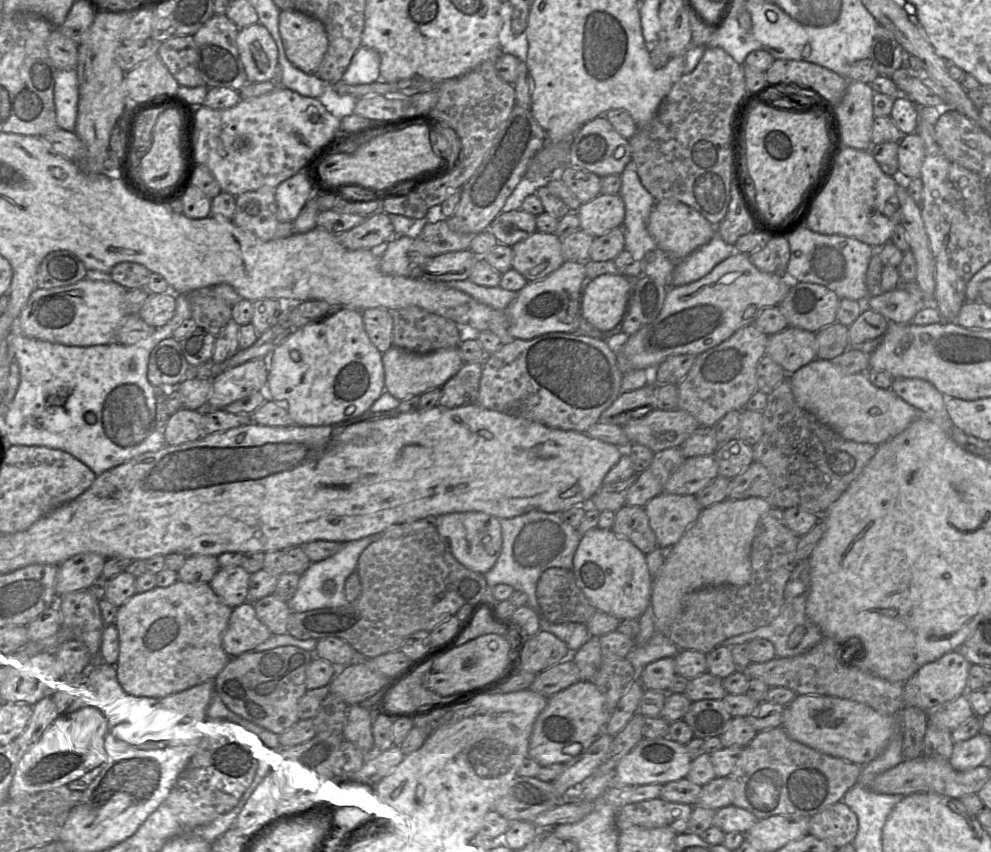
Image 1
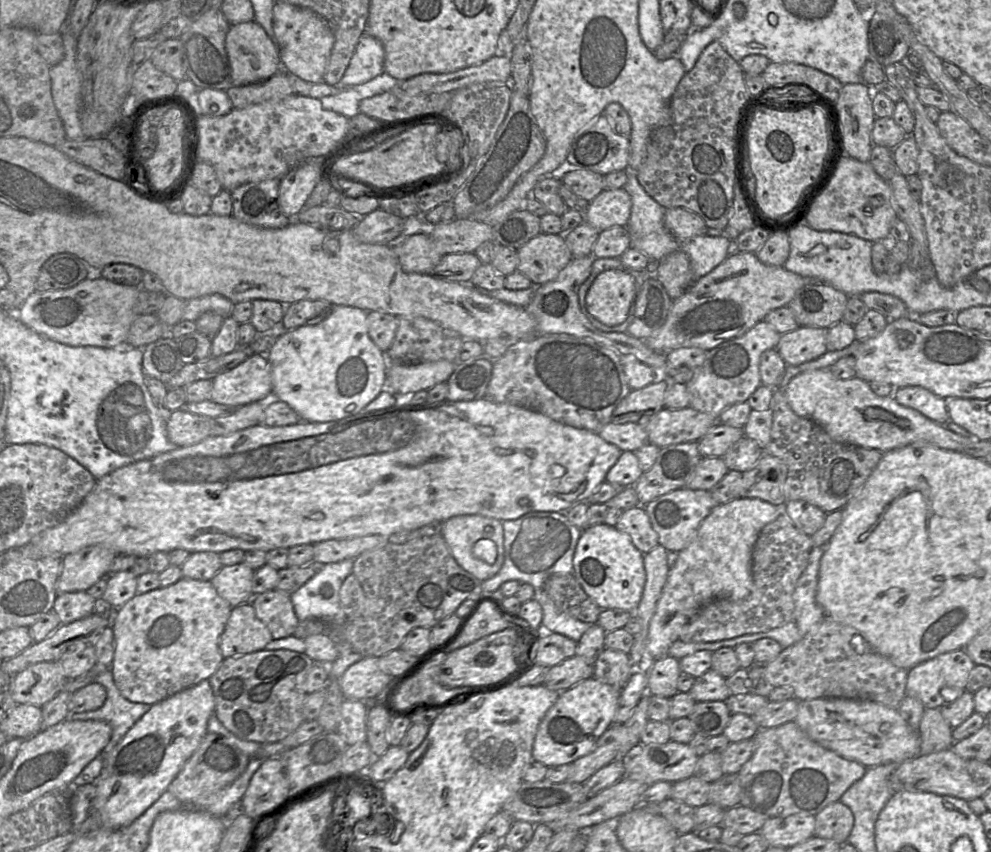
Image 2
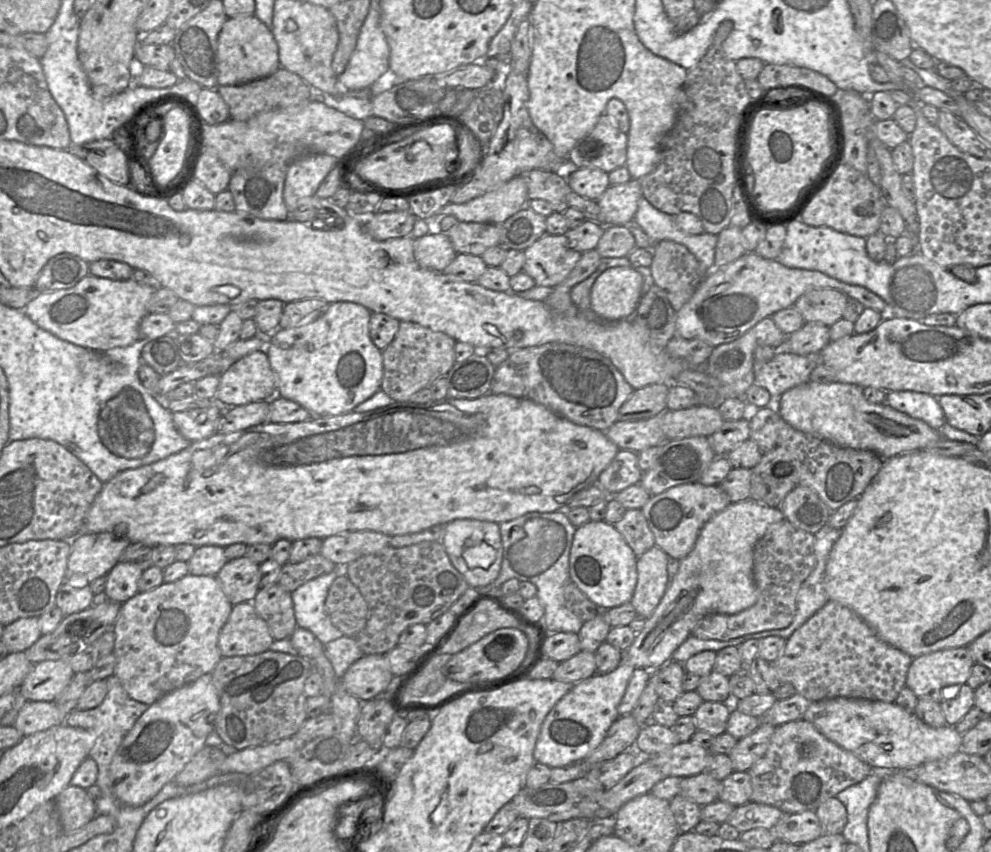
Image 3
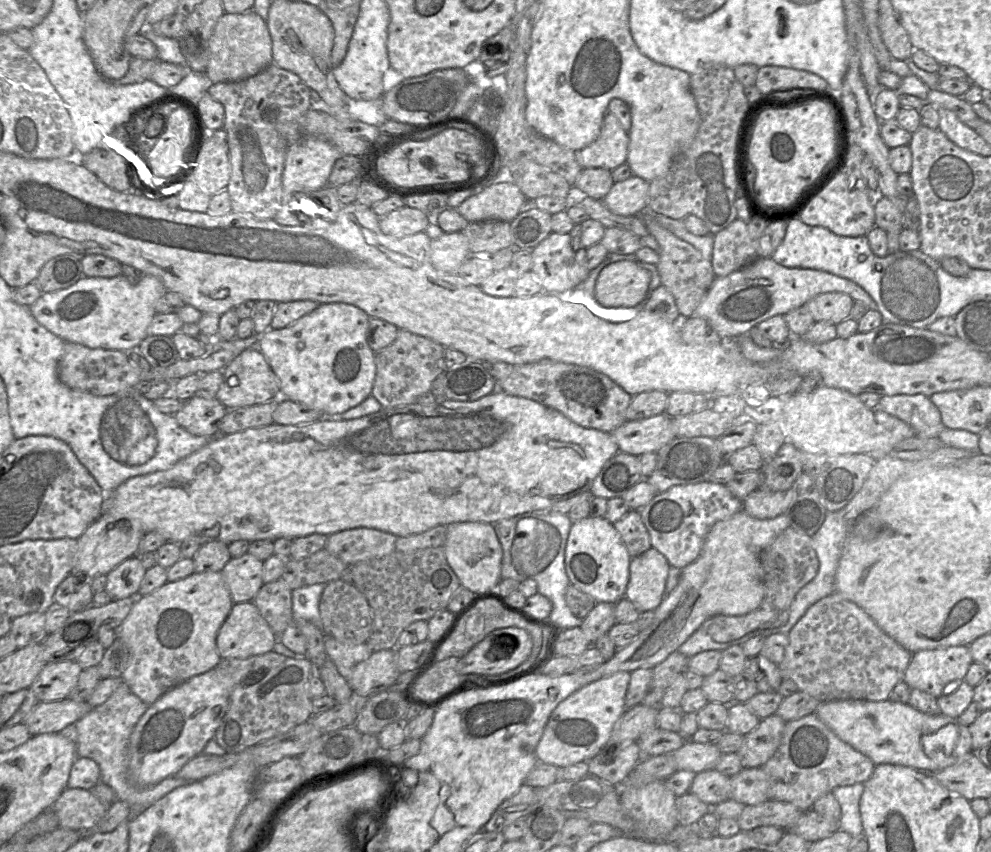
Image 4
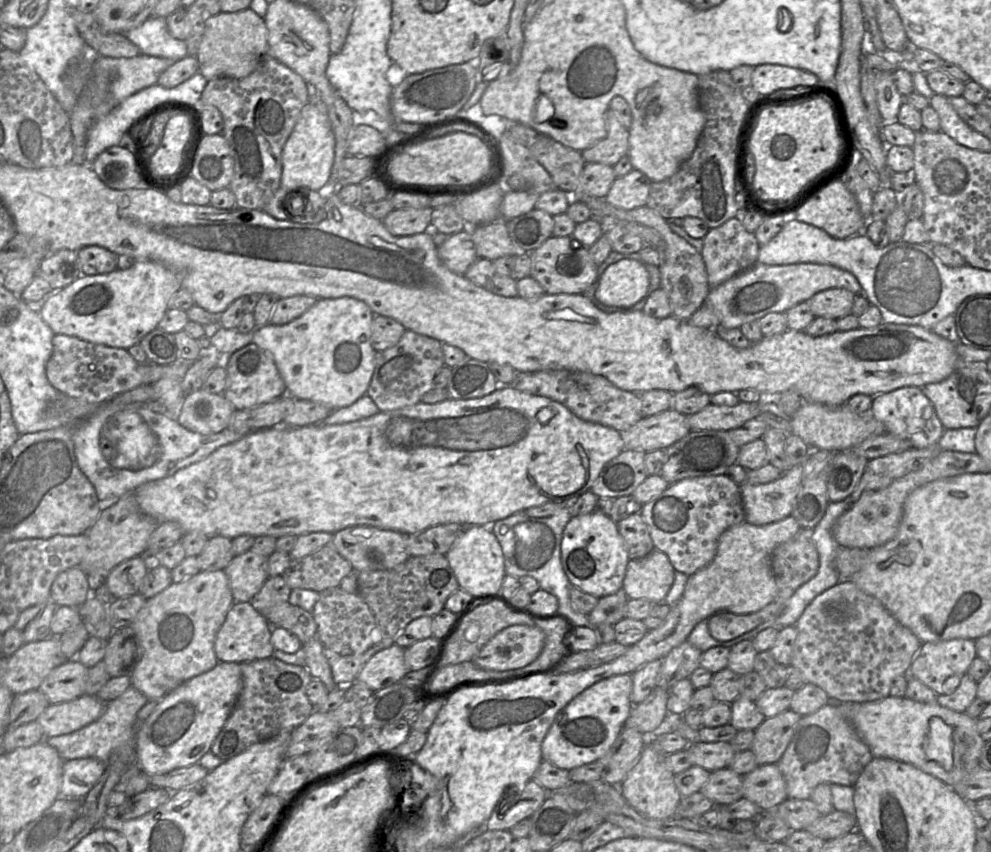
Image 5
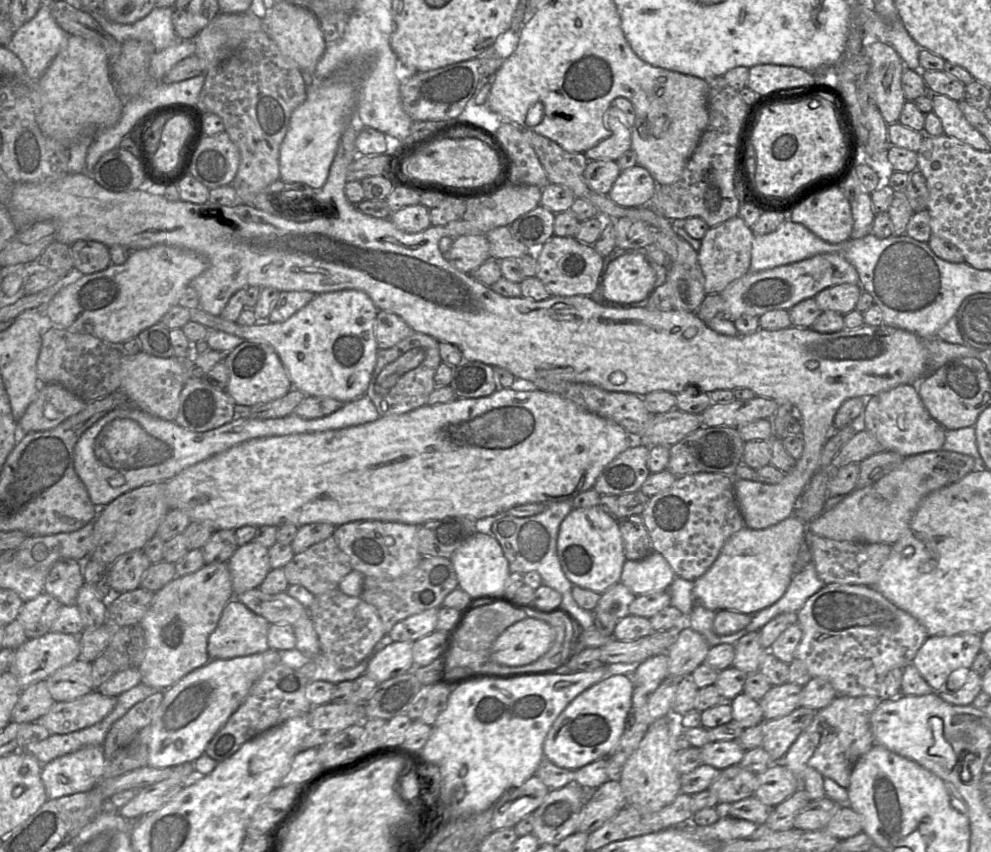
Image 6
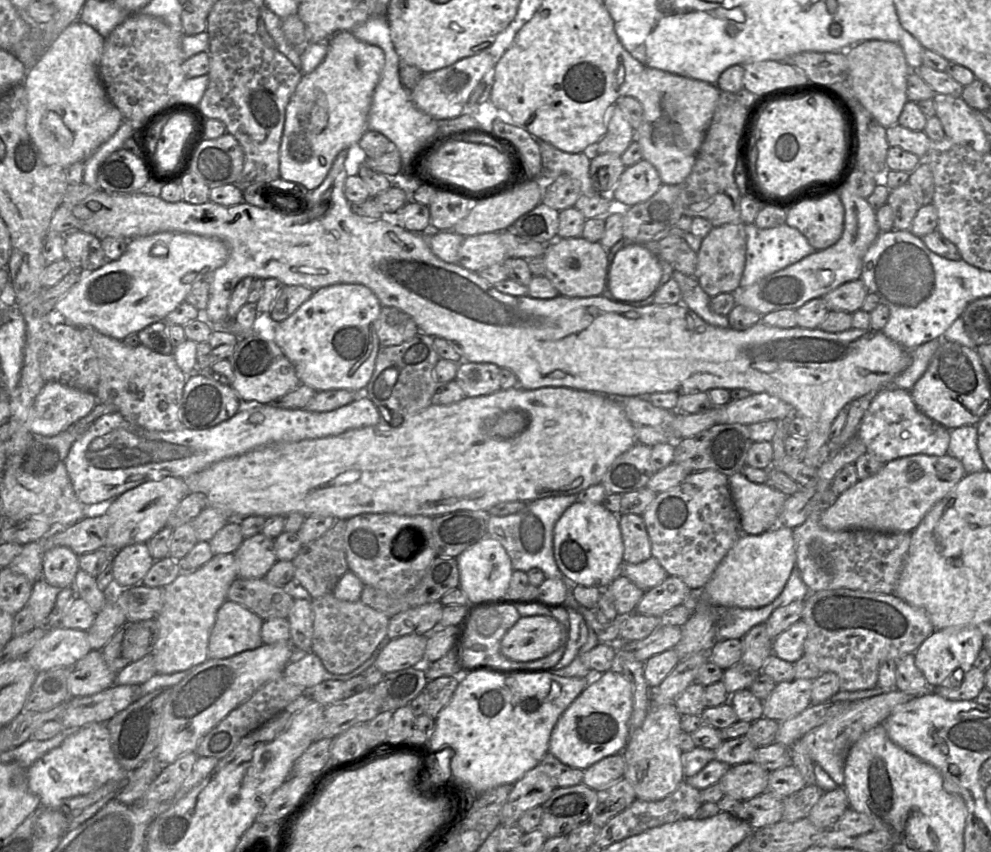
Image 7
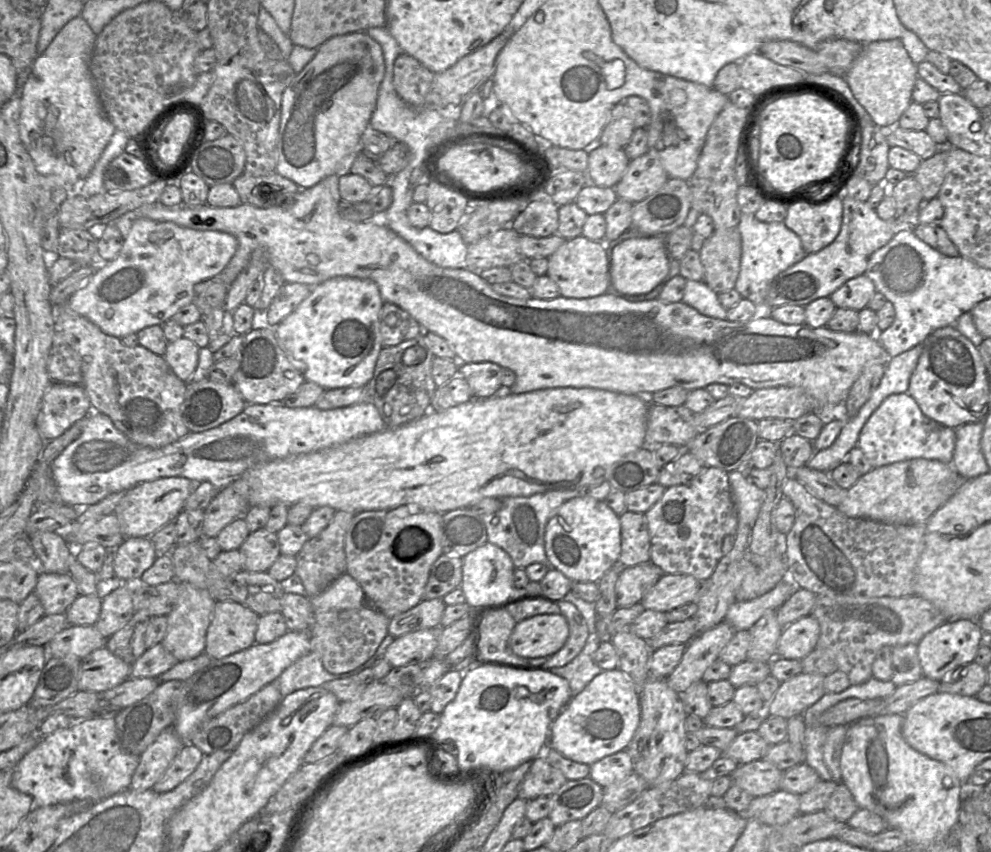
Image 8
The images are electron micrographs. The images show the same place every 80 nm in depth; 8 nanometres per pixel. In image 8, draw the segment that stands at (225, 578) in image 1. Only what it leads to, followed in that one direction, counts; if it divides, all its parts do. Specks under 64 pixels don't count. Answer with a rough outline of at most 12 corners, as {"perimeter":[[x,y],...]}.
{"perimeter":[[250,533],[239,550],[244,570],[267,572],[281,555],[277,533]]}

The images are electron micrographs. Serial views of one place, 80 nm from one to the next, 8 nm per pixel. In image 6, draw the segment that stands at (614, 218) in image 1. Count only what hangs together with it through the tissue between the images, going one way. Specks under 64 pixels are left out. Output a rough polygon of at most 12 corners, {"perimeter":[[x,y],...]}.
{"perimeter":[[637,164],[621,171],[607,195],[618,206],[650,202],[657,187]]}

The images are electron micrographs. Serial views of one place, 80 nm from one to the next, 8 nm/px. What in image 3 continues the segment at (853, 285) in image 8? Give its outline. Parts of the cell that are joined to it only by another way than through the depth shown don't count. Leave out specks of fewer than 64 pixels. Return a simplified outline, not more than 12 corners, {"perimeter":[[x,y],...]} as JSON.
{"perimeter":[[814,289],[794,307],[807,323],[831,327],[843,318],[849,297]]}

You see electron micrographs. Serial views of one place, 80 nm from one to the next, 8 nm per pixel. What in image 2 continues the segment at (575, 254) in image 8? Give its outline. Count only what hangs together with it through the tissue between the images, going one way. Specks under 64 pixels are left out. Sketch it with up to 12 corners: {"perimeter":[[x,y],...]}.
{"perimeter":[[539,233],[517,249],[534,286],[573,259],[563,234]]}

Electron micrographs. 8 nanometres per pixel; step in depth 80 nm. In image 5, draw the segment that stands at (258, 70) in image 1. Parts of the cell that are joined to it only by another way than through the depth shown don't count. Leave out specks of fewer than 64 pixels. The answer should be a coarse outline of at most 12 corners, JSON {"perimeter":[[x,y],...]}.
{"perimeter":[[250,8],[205,23],[196,58],[207,81],[250,75],[268,54]]}

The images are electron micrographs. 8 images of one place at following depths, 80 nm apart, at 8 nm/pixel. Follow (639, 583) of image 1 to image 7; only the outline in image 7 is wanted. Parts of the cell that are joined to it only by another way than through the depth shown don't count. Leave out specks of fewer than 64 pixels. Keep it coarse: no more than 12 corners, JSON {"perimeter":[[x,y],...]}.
{"perimeter":[[576,502],[555,523],[553,551],[574,584],[621,574],[619,515]]}

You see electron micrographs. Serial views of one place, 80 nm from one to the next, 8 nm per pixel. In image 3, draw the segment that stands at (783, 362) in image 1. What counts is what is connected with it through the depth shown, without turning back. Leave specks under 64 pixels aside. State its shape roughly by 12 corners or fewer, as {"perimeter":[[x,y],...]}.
{"perimeter":[[806,322],[787,336],[782,349],[800,356],[831,342],[823,324]]}

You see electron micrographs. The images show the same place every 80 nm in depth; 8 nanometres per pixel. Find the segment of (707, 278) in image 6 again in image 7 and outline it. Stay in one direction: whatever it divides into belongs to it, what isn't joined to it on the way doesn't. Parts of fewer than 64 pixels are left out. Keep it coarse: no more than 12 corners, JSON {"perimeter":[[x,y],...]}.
{"perimeter":[[741,221],[713,227],[694,277],[710,297],[740,287]]}

